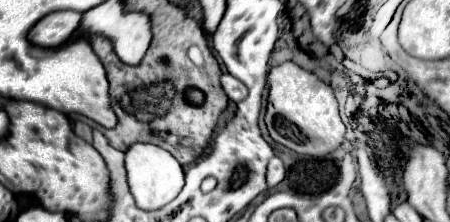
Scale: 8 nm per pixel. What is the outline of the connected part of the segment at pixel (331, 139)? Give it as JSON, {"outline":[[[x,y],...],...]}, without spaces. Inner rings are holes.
{"outline":[[[283,62],[273,66],[269,76],[269,98],[265,124],[271,138],[297,154],[321,158],[337,150],[345,138],[345,124],[339,116],[339,104],[329,84],[321,82],[313,72],[303,70],[295,62]],[[319,86],[319,100],[317,100]]]}

